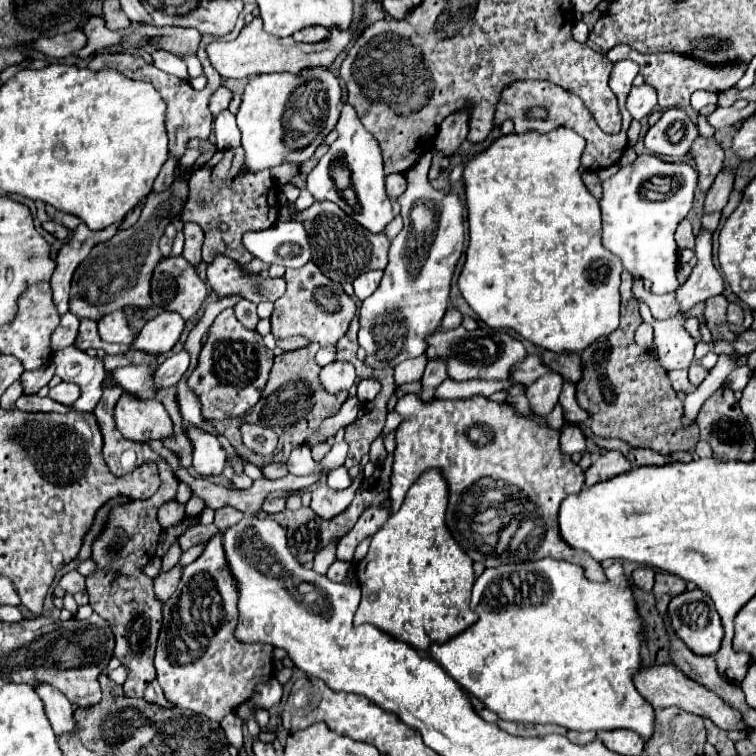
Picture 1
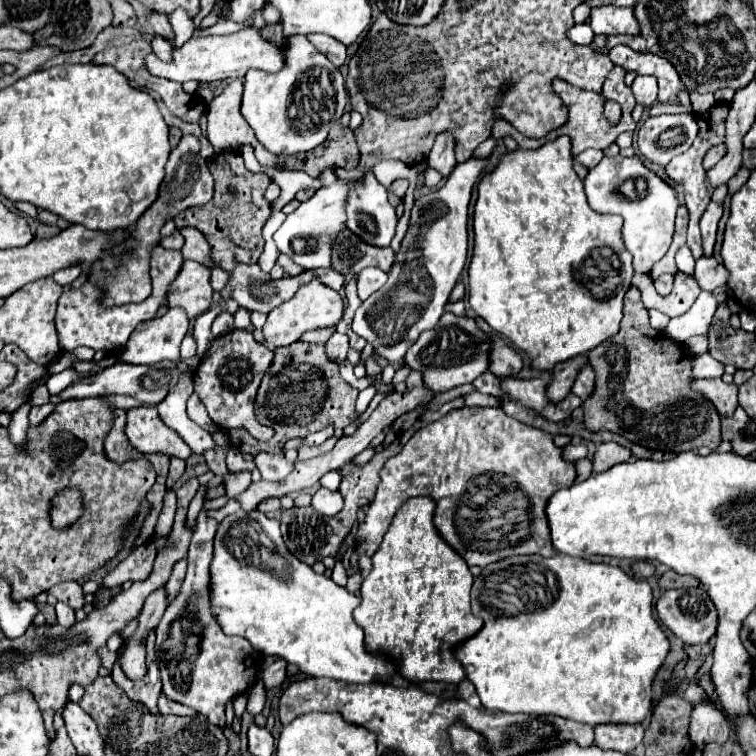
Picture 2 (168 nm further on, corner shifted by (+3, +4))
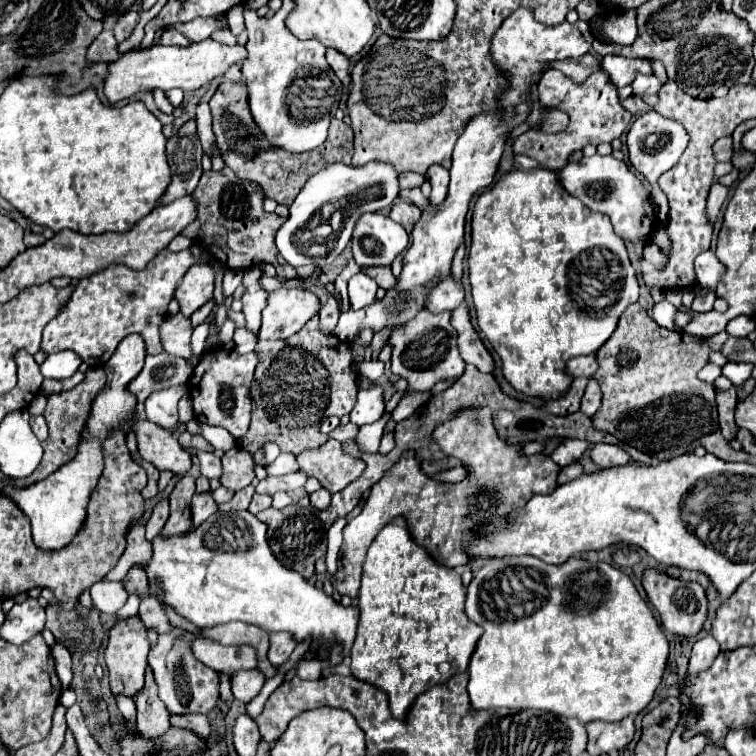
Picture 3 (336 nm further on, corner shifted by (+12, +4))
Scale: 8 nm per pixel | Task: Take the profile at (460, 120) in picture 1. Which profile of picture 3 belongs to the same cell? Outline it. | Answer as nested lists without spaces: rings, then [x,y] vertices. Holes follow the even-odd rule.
[[[432,165],[426,171],[426,179],[432,185],[432,193],[430,193],[430,201],[434,205],[438,205],[440,201],[444,201],[444,193],[448,193],[448,169],[444,169],[442,165]]]

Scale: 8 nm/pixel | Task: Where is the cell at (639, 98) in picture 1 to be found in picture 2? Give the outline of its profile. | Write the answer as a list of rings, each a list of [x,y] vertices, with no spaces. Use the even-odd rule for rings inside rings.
[[[639,75],[639,77],[635,77],[631,89],[633,89],[637,103],[641,103],[645,107],[651,107],[657,101],[657,79],[655,77]]]

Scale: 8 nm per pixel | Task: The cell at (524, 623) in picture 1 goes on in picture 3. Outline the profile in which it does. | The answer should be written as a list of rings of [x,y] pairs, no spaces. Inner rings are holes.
[[[502,557],[502,559],[490,559],[486,561],[476,573],[474,579],[470,581],[466,589],[466,615],[468,617],[480,617],[480,627],[484,629],[482,637],[476,643],[476,649],[470,657],[468,673],[468,693],[470,693],[470,703],[474,709],[536,709],[562,715],[562,717],[576,717],[580,723],[590,723],[590,721],[622,721],[628,715],[638,715],[652,699],[656,687],[660,685],[666,661],[668,661],[668,639],[660,631],[658,621],[652,617],[650,607],[646,601],[638,595],[638,589],[630,581],[626,573],[620,569],[608,565],[608,563],[592,563],[584,559],[574,559],[570,557],[562,565],[548,565],[536,557]]]

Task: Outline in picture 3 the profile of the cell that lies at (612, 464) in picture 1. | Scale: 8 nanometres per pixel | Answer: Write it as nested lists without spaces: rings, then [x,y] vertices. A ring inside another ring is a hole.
[[[598,443],[592,447],[590,451],[592,461],[598,467],[614,467],[614,465],[626,465],[630,461],[630,455],[618,447],[618,445],[606,445],[606,443]]]

